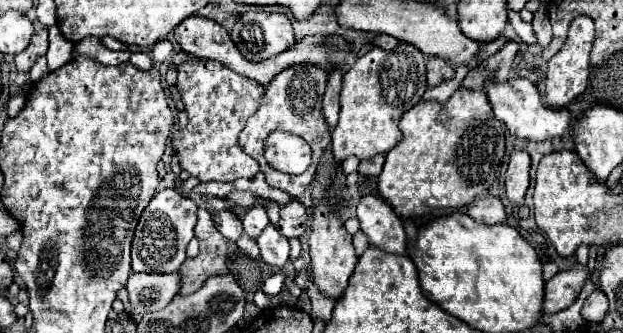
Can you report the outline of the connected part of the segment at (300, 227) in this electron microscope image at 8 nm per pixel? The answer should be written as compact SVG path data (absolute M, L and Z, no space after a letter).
M290 200L288 204L282 206L280 222L276 228L286 238L298 238L306 232L308 224L310 224L310 216L308 216L304 204L298 200Z

